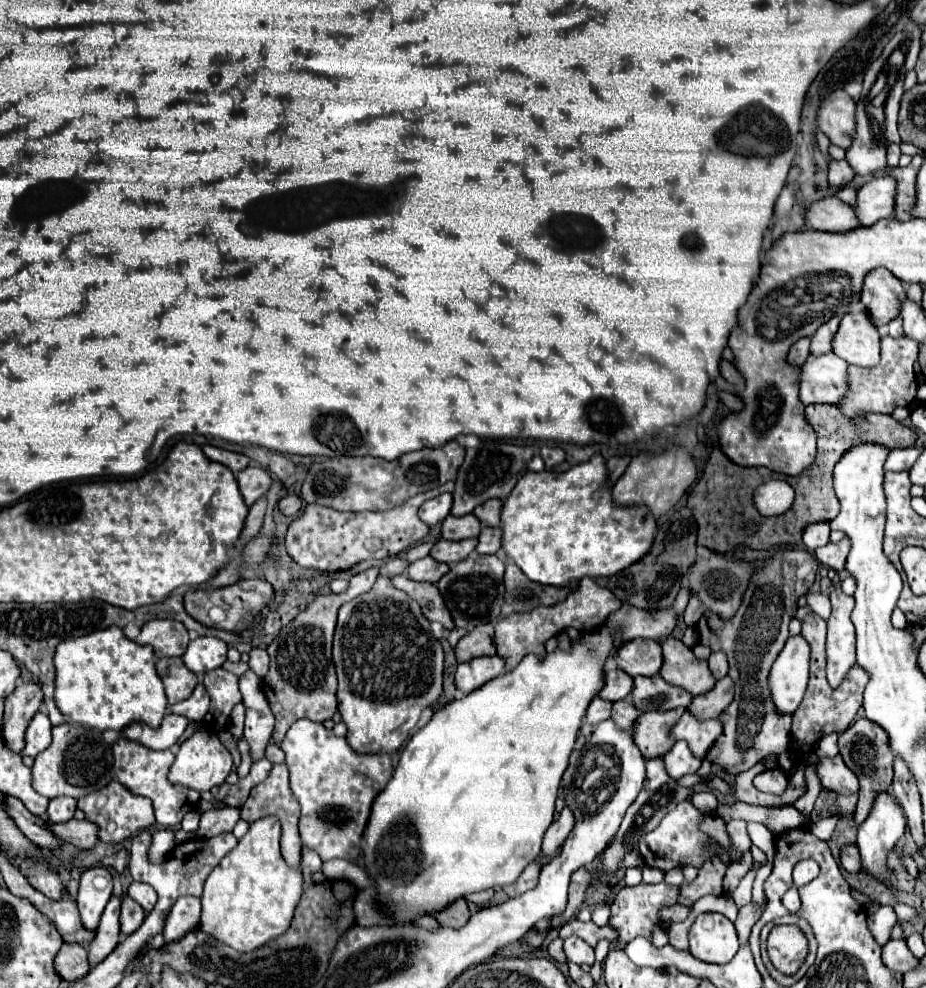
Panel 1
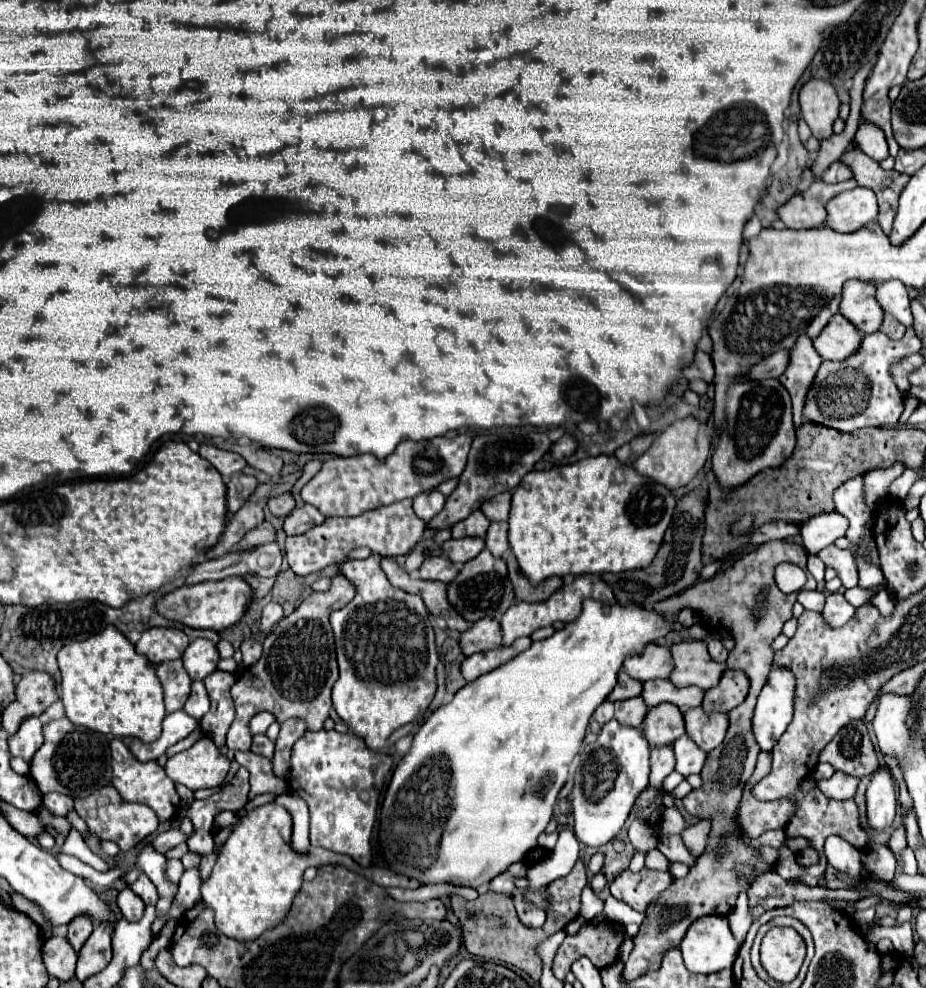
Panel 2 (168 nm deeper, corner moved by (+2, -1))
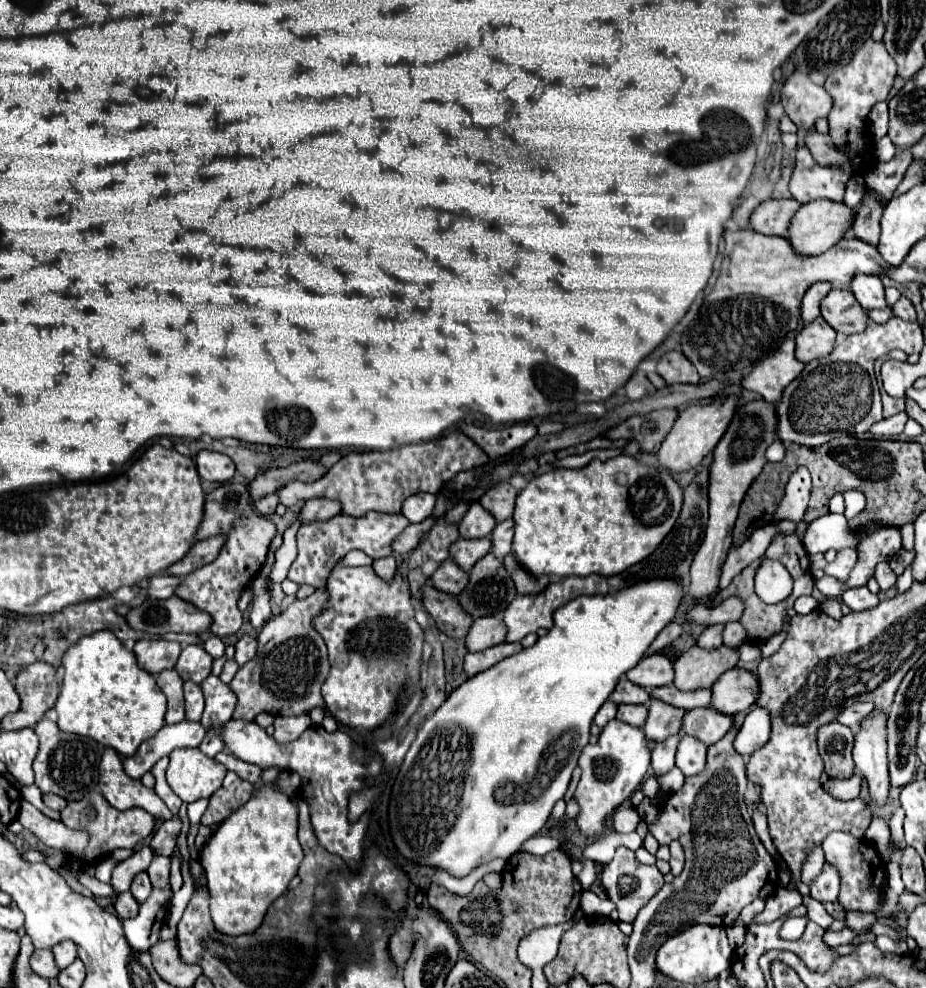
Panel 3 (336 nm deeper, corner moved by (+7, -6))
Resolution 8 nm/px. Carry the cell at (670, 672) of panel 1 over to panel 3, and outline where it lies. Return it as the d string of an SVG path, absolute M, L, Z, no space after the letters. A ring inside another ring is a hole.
M695 645L675 659L673 685L681 691L711 689L725 671L737 665L737 661L737 651L725 645L721 645L717 651L705 651Z

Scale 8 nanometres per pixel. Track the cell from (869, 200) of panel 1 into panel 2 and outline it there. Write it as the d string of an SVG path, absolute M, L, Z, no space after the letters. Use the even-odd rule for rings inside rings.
M858 186L854 190L840 192L832 200L828 200L826 212L826 224L822 226L830 226L836 232L850 234L878 216L878 204L872 190Z

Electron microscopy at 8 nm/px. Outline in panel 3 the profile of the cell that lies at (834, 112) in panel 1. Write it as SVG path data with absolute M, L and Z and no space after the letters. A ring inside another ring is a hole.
M795 71L781 91L781 103L785 107L785 113L789 119L803 131L813 131L815 121L821 117L827 117L833 99L825 91L825 87L815 85L809 75Z

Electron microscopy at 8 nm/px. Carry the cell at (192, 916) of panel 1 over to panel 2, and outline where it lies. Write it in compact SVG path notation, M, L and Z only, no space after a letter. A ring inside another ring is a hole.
M198 868L184 872L184 876L180 878L180 888L178 888L174 902L184 906L184 910L188 910L200 902L200 872L198 872Z

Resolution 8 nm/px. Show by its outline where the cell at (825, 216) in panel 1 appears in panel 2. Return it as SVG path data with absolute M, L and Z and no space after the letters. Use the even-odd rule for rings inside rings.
M854 178L837 184L822 181L812 183L810 188L794 194L786 204L782 204L776 214L786 228L816 228L826 220L824 206L836 194L852 190L858 184Z

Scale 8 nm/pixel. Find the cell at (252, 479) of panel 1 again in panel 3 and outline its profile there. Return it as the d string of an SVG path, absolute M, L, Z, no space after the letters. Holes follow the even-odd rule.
M223 483L205 497L205 517L201 529L197 531L197 539L205 539L217 533L229 533L229 539L213 563L185 577L185 583L177 589L177 595L209 613L213 617L211 631L219 637L239 631L241 611L237 609L237 599L241 597L241 591L257 577L257 567L261 567L265 561L269 545L277 533L273 522L264 517L253 509L245 485Z

